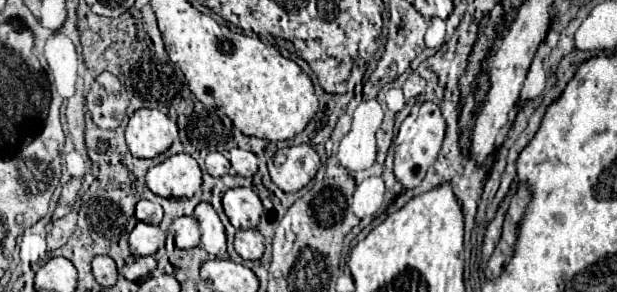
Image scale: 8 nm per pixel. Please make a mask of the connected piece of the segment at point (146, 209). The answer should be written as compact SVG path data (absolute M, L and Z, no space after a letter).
M142 199L136 205L136 217L138 217L138 221L158 225L162 221L162 207L158 203L152 203L152 201Z

